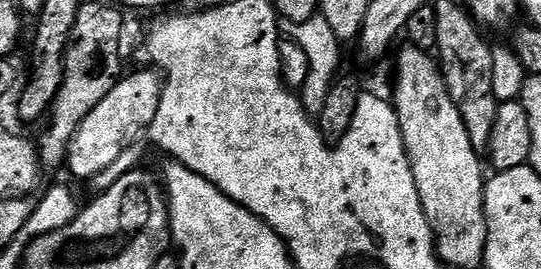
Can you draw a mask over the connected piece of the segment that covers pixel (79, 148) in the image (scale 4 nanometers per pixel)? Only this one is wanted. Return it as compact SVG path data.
M156 70L137 71L134 75L126 74L117 82L115 89L87 113L83 125L75 133L69 146L67 171L77 179L93 179L101 175L112 163L121 159L121 154L149 130L151 121L159 109L163 79Z

